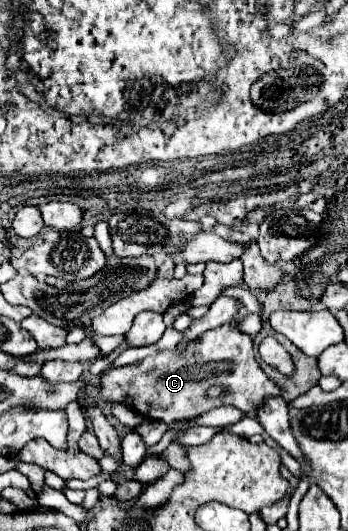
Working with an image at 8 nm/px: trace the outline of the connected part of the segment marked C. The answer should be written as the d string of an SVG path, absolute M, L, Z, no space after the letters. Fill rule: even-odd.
M241 307L241 313L237 317L213 331L207 331L199 343L189 345L185 351L171 349L155 353L147 359L143 359L137 365L125 365L111 369L101 379L101 397L103 401L129 401L145 419L163 421L167 425L179 423L179 421L191 421L195 417L201 417L203 413L221 407L231 405L241 409L243 413L253 415L261 405L263 399L281 395L281 387L271 381L259 363L255 361L253 349L251 349L251 335L239 331L239 321L247 317L247 309ZM211 385L223 385L227 389L225 397L209 399L207 389Z

